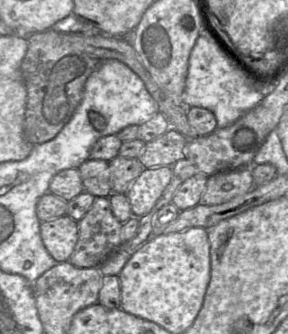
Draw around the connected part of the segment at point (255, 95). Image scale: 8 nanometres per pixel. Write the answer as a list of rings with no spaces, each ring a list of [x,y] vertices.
[[[205,28],[196,40],[188,59],[188,70],[181,102],[187,107],[210,110],[216,117],[217,127],[232,125],[246,112],[253,109],[269,92],[269,88],[254,88],[233,59]]]

